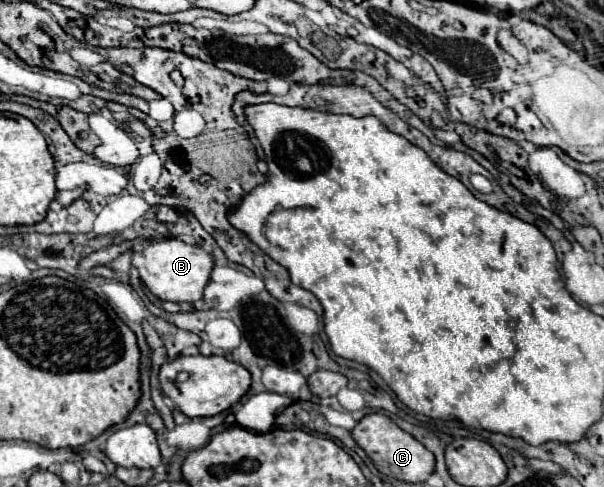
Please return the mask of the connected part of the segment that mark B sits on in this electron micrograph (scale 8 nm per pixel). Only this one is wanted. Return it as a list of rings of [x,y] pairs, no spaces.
[[[161,238],[147,248],[133,252],[133,266],[139,270],[145,286],[159,298],[171,302],[197,302],[203,298],[203,288],[213,270],[213,256],[197,244],[185,244],[177,238]]]

